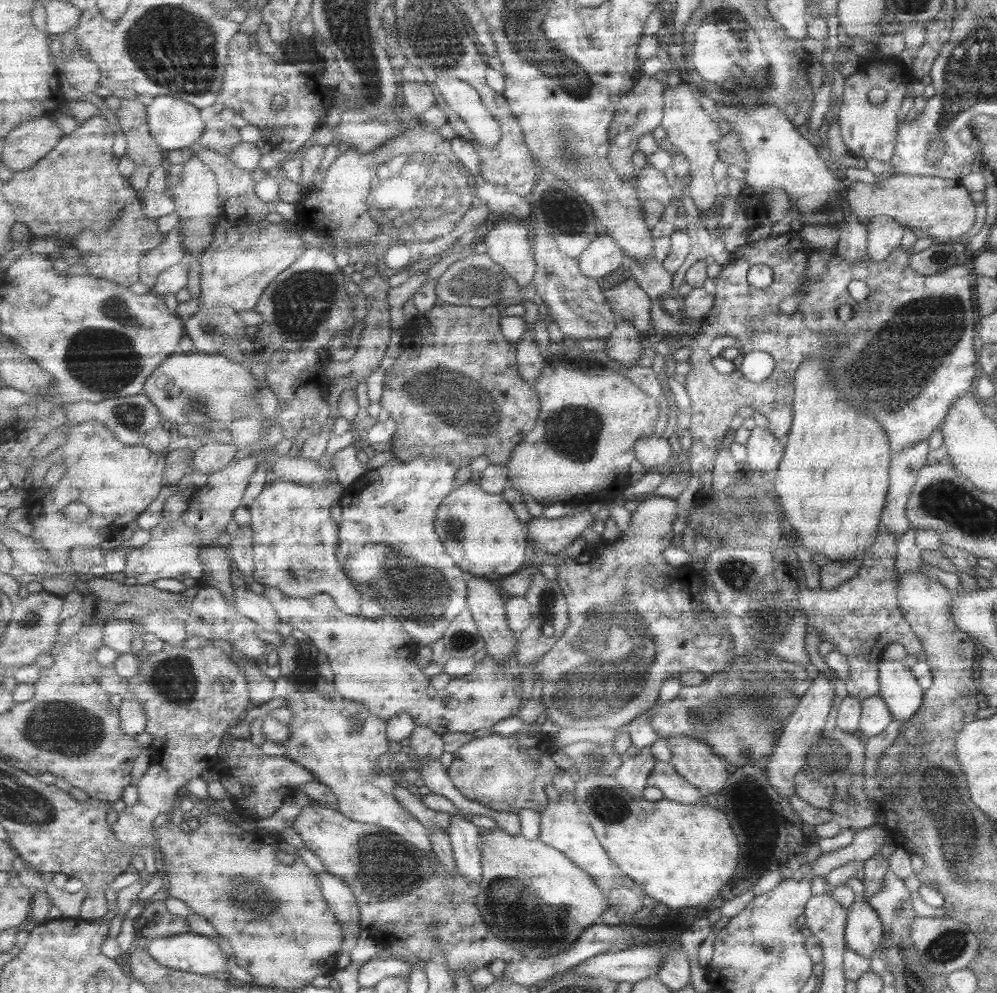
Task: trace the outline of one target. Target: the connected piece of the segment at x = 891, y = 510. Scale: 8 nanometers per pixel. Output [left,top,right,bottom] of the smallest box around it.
[881,440,927,538]

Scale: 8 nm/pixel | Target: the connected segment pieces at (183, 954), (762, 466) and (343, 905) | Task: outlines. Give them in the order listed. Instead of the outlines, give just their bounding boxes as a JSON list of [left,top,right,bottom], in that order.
[[143,932,233,976],[743,426,783,474],[317,872,363,954]]

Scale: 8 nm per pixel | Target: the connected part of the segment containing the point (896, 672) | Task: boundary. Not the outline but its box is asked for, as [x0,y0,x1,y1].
[877,658,923,726]

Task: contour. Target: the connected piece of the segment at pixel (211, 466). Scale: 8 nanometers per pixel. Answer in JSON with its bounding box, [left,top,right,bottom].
[193,442,237,476]

